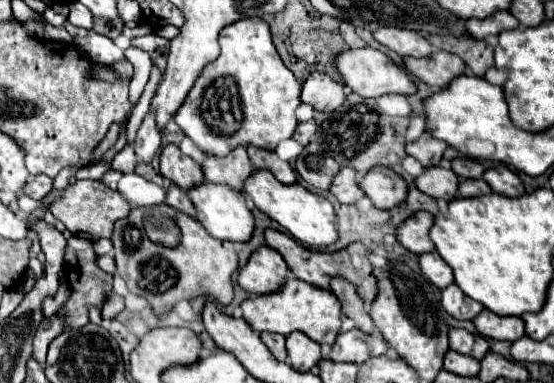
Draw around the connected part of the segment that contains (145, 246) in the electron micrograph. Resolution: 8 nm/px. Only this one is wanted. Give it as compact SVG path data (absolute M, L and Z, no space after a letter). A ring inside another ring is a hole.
M136 207L128 217L118 219L112 235L114 259L120 277L126 281L130 293L150 301L156 315L164 315L176 301L206 295L218 303L230 303L234 297L232 275L238 271L238 253L232 241L218 241L188 215L176 213L176 225L180 227L178 247L164 247L148 239L144 231L146 207Z

